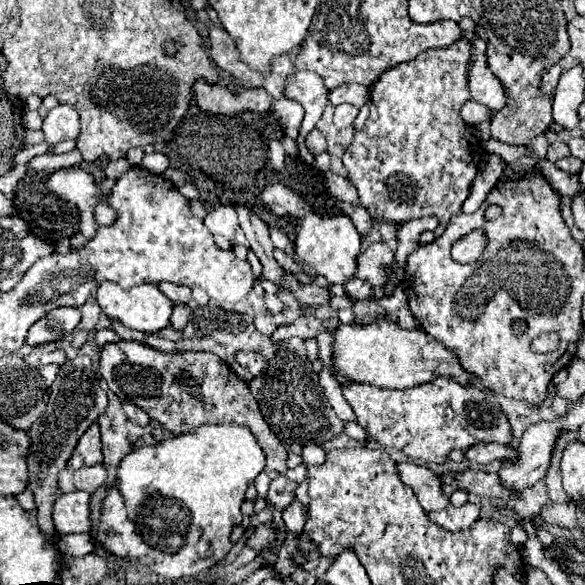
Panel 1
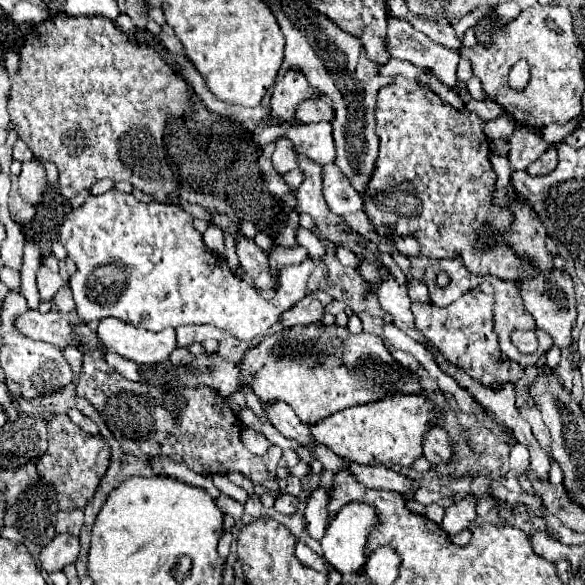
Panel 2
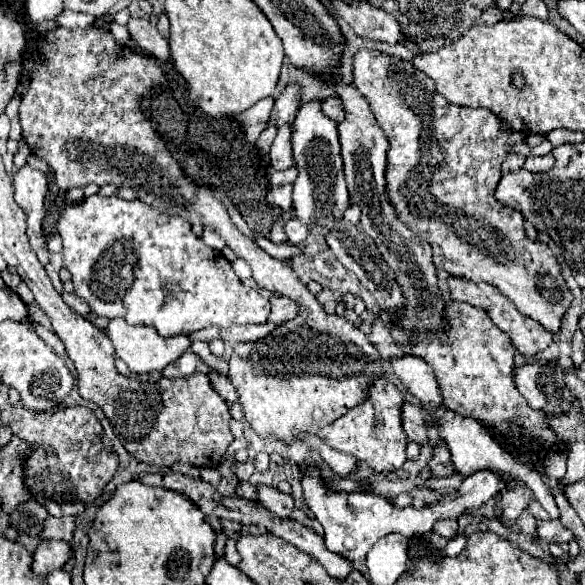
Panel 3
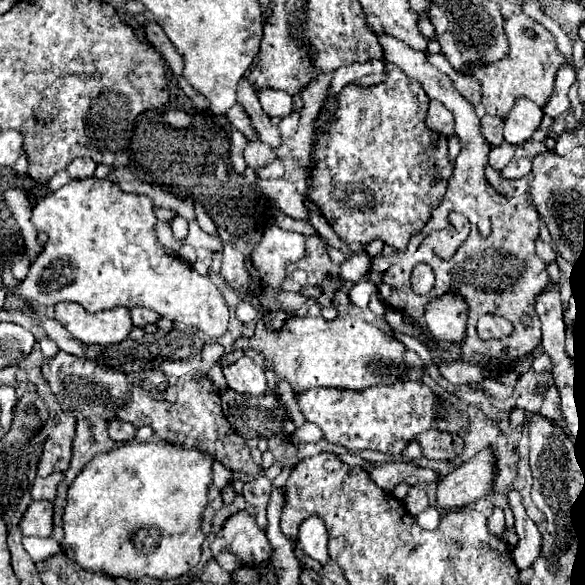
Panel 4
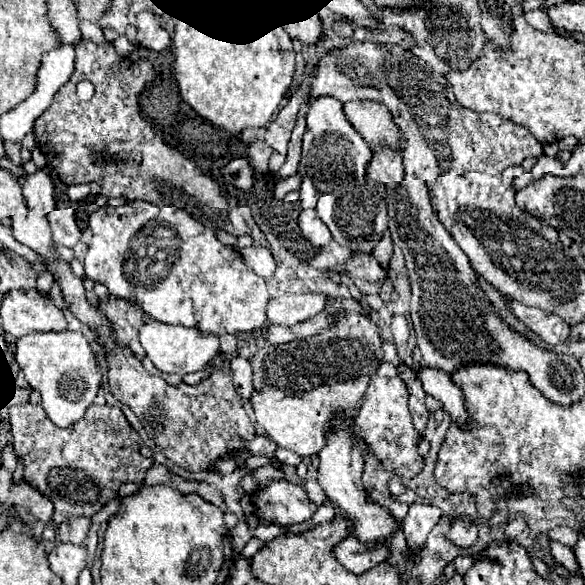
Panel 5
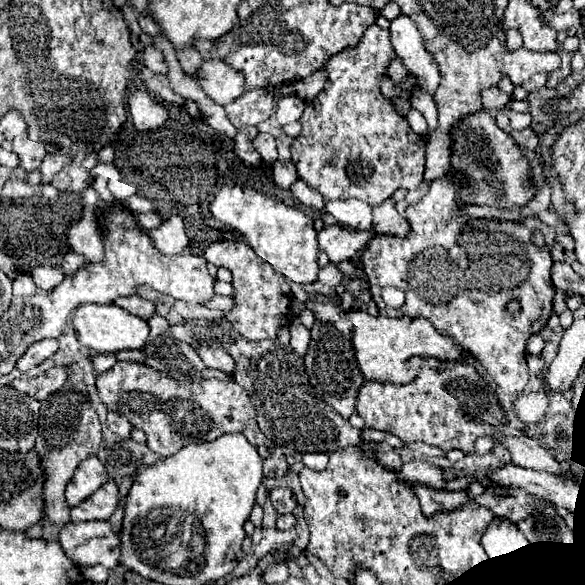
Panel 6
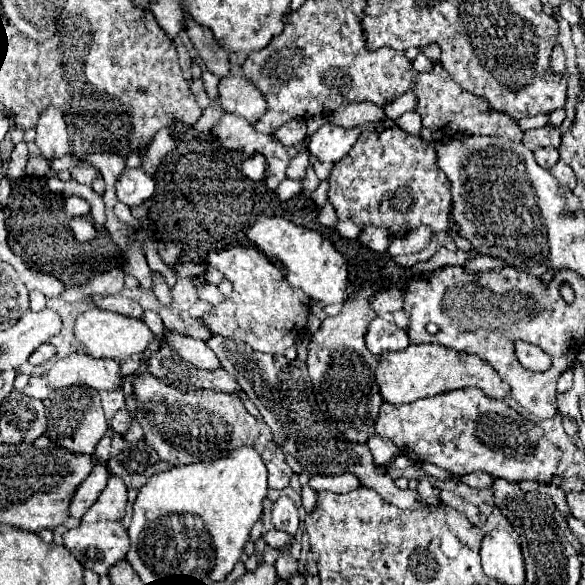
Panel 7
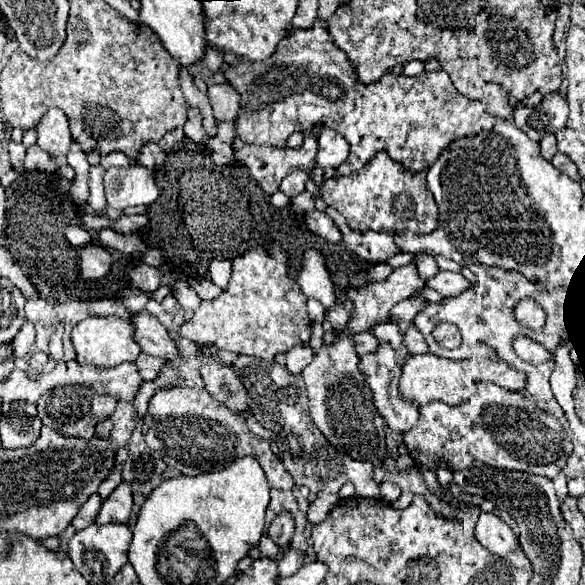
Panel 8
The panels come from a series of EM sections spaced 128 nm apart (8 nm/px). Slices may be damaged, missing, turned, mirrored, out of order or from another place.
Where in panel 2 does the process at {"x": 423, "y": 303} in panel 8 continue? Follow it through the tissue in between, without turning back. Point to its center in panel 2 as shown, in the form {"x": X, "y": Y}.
{"x": 310, "y": 311}

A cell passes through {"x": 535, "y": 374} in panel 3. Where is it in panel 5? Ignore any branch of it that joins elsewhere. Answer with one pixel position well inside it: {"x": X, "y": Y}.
{"x": 454, "y": 326}

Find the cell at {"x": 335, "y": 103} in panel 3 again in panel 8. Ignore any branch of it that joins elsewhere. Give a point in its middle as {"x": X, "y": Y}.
{"x": 226, "y": 104}

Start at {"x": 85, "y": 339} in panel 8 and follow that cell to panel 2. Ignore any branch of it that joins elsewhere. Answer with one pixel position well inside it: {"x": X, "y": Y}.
{"x": 140, "y": 346}

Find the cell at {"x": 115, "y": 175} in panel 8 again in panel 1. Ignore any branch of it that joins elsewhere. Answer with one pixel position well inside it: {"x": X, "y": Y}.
{"x": 157, "y": 164}

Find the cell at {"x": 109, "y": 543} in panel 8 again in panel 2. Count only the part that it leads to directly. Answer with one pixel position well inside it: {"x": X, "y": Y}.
{"x": 62, "y": 552}

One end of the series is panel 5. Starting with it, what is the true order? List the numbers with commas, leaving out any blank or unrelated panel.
5, 3, 2, 4, 1, 6, 7, 8

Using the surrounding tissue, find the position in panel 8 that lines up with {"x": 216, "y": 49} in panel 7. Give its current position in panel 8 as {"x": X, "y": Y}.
{"x": 216, "y": 59}

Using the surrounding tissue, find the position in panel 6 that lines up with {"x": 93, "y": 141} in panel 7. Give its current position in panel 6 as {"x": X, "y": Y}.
{"x": 56, "y": 125}

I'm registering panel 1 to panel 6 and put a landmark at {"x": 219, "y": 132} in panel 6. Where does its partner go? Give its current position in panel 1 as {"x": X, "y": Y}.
{"x": 275, "y": 131}

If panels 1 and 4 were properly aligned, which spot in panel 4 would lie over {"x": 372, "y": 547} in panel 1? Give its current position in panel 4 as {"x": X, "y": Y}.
{"x": 345, "y": 549}

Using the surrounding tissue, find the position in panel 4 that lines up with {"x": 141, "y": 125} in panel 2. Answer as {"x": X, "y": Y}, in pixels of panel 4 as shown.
{"x": 113, "y": 109}

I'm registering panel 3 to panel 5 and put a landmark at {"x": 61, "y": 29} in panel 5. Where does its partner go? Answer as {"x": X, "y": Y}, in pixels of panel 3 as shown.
{"x": 48, "y": 28}

